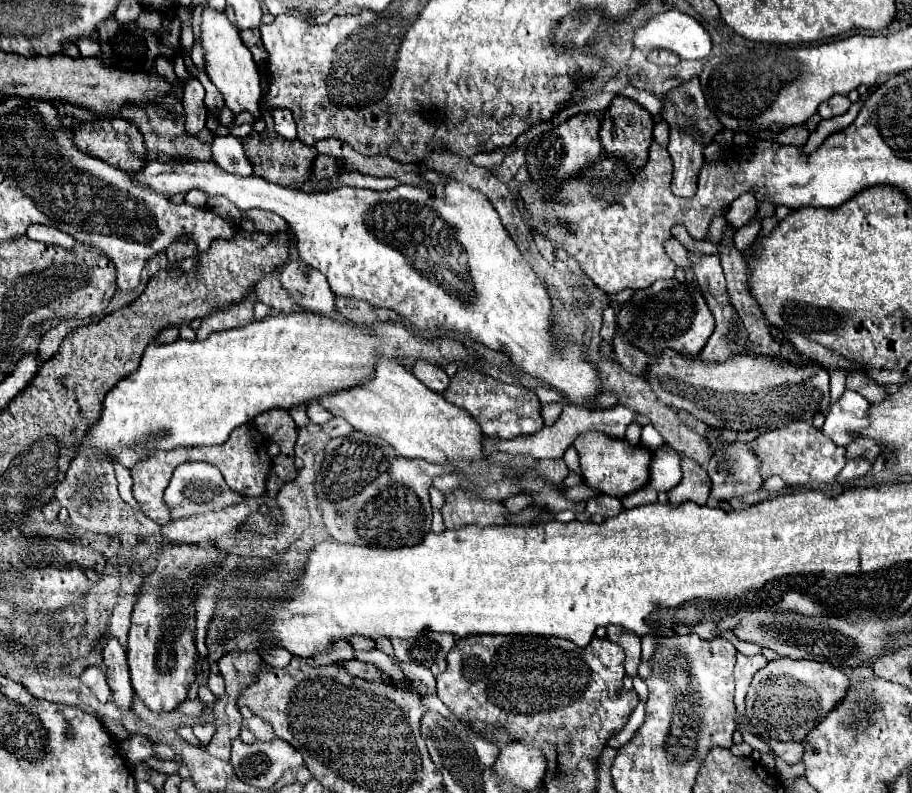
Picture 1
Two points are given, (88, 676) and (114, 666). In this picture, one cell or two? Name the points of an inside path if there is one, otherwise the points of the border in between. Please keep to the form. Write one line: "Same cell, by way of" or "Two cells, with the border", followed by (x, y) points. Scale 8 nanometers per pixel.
Two cells, with the border (102, 663), (104, 664), (107, 682), (111, 687), (112, 699)

